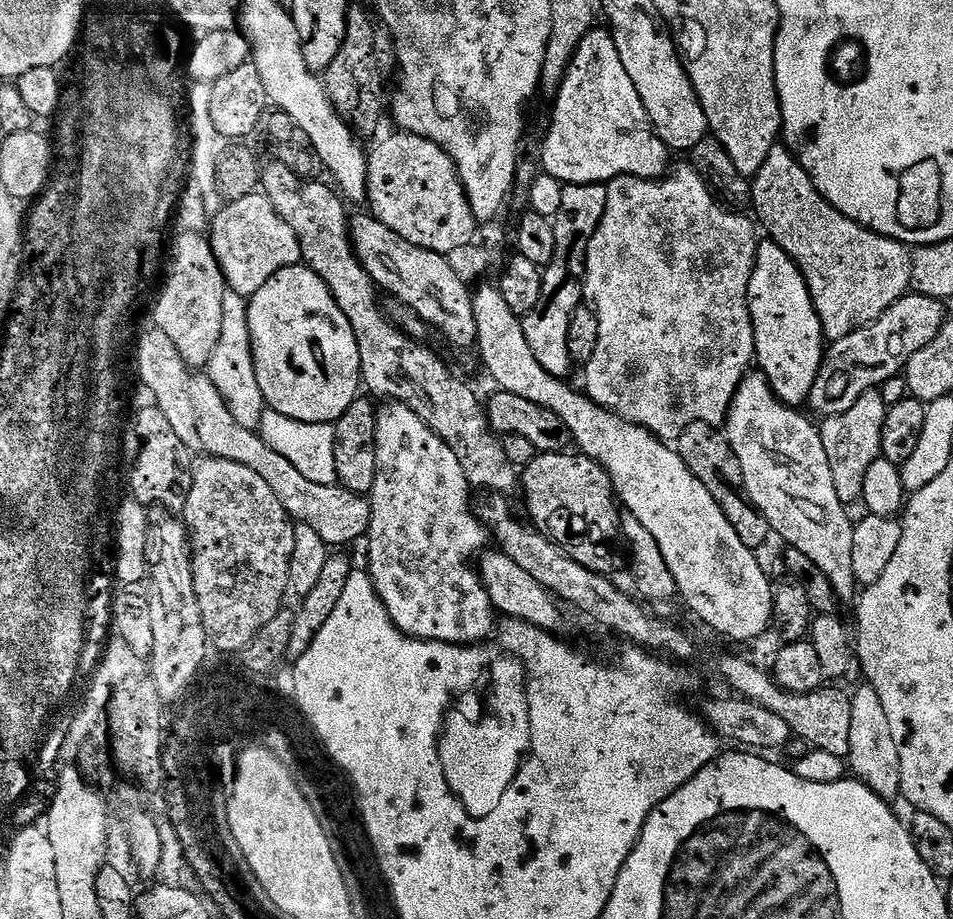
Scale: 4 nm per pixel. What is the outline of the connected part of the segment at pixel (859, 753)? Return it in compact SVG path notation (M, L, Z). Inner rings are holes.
M870 686L863 687L850 696L850 750L846 760L851 775L867 784L870 790L885 798L899 797L900 759L898 746L894 746L894 734L890 734L890 721L886 718L886 710L882 710L882 702L875 690Z

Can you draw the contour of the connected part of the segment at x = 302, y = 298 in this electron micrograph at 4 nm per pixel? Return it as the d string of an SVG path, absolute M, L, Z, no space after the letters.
M303 262L278 270L278 274L274 274L274 278L270 278L270 282L266 282L266 286L262 286L262 290L254 293L247 304L246 315L248 333L252 336L252 357L256 363L256 377L258 378L258 386L264 395L265 405L269 409L277 411L278 414L285 415L286 418L296 419L298 422L335 425L346 414L346 410L350 409L351 404L357 400L358 393L361 391L360 351L358 350L358 342L354 338L354 330L350 326L350 322L346 322L346 314L340 312L338 302L330 294L326 282L322 282L320 272L315 267Z

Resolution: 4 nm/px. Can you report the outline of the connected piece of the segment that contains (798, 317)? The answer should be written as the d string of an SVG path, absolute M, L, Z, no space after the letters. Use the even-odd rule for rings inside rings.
M764 238L756 246L756 265L750 278L748 291L748 305L754 326L754 342L756 343L755 363L760 364L759 371L768 380L768 385L783 404L800 406L807 401L810 390L820 373L826 351L826 337L824 327L820 321L818 310L812 301L806 278L800 268L771 238Z

